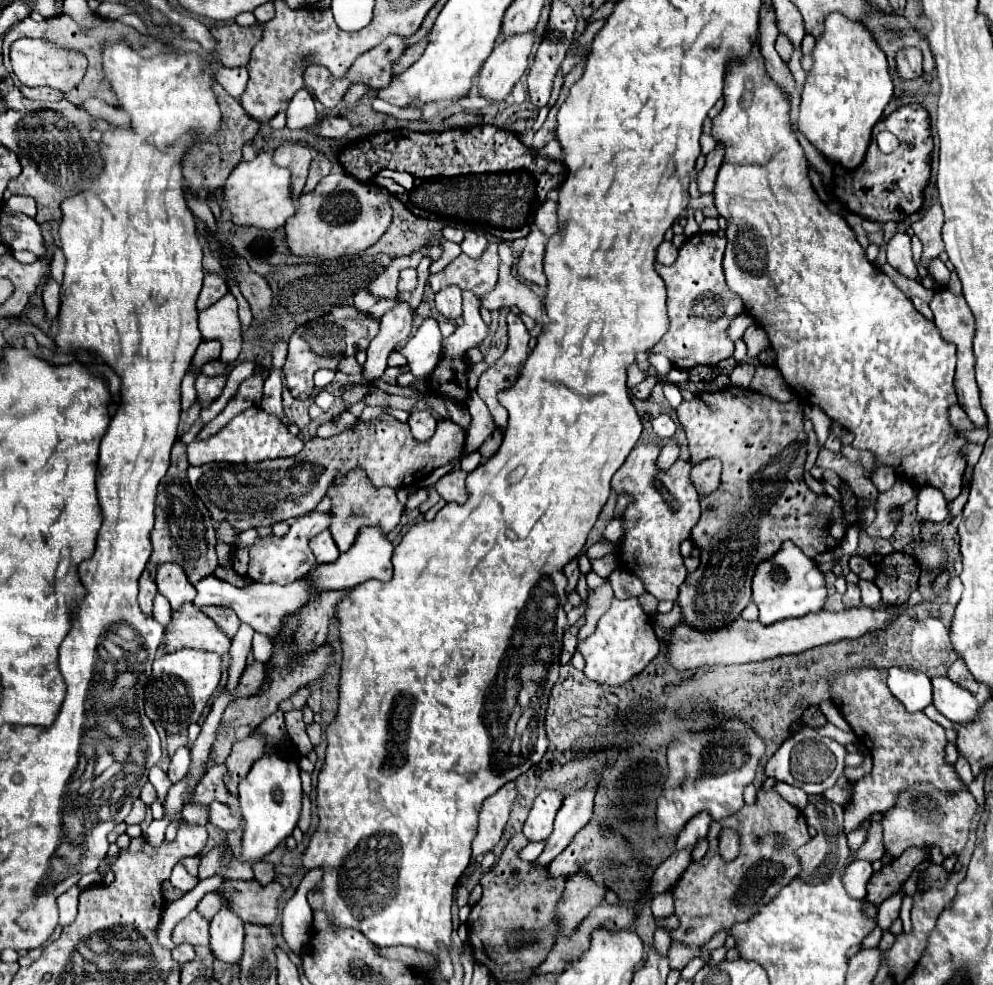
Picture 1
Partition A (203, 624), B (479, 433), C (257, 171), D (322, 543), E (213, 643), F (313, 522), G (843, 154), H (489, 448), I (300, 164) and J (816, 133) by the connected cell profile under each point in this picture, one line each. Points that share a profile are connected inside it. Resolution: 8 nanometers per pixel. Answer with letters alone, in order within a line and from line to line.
A E
B
C
D
F
G J
H
I

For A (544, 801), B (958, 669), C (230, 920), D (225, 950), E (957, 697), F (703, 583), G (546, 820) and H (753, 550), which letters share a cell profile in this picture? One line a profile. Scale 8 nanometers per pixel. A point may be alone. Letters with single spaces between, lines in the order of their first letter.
A G
B
C D
E
F H

